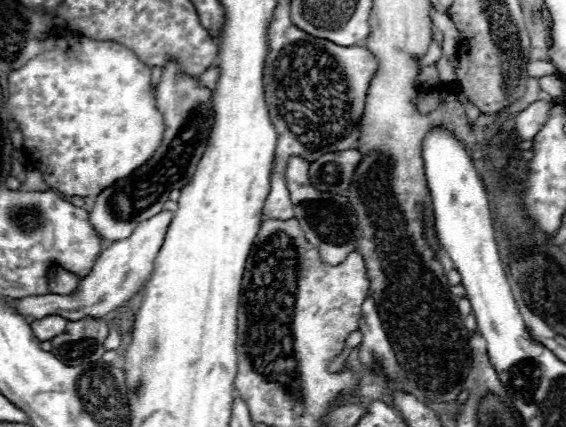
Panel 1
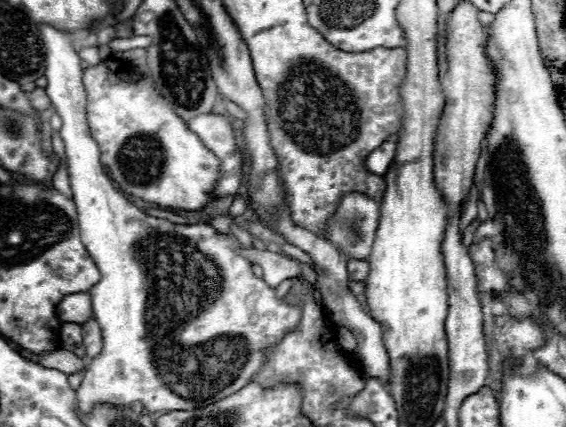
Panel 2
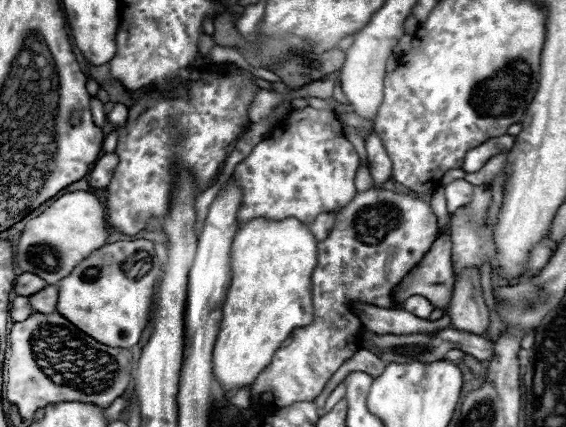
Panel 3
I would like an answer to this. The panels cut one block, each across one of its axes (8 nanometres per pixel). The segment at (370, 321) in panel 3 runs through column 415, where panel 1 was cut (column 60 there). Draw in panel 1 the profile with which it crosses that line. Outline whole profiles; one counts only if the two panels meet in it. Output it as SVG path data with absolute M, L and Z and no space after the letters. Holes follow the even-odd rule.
M52 314L50 318L38 318L38 320L34 320L34 322L30 324L30 328L32 328L32 332L36 334L36 338L38 338L40 342L46 342L46 340L52 340L52 338L56 338L58 334L64 332L64 328L66 328L66 318L62 318L62 316L58 316L58 314Z

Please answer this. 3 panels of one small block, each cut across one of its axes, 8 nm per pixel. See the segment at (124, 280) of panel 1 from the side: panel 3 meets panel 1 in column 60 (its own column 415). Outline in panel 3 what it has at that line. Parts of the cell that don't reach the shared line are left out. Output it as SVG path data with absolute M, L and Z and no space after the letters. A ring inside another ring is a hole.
M412 296L412 298L408 298L402 308L404 308L406 312L418 316L418 318L428 318L430 312L434 310L432 302L428 302L424 296Z

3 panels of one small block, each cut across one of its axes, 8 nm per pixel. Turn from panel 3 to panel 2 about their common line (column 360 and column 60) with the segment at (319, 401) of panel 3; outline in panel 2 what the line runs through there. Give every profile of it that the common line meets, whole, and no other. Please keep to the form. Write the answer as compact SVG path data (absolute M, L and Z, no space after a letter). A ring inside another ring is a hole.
M66 350L40 352L38 358L40 358L40 364L42 364L44 368L60 370L60 372L64 372L64 374L74 374L74 372L78 372L78 370L84 368L84 362L82 362L78 356L74 356L74 354L66 352Z

